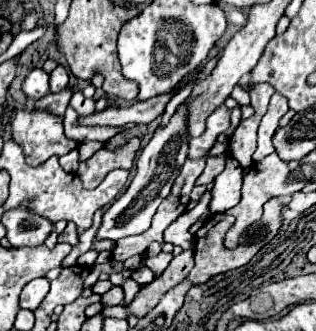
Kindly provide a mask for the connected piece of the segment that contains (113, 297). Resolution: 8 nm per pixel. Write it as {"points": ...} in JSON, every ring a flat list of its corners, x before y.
{"points":[[111,287,111,291,101,297,101,303,103,303,105,307,121,305,121,301,123,301,123,289,121,289,121,287]]}

